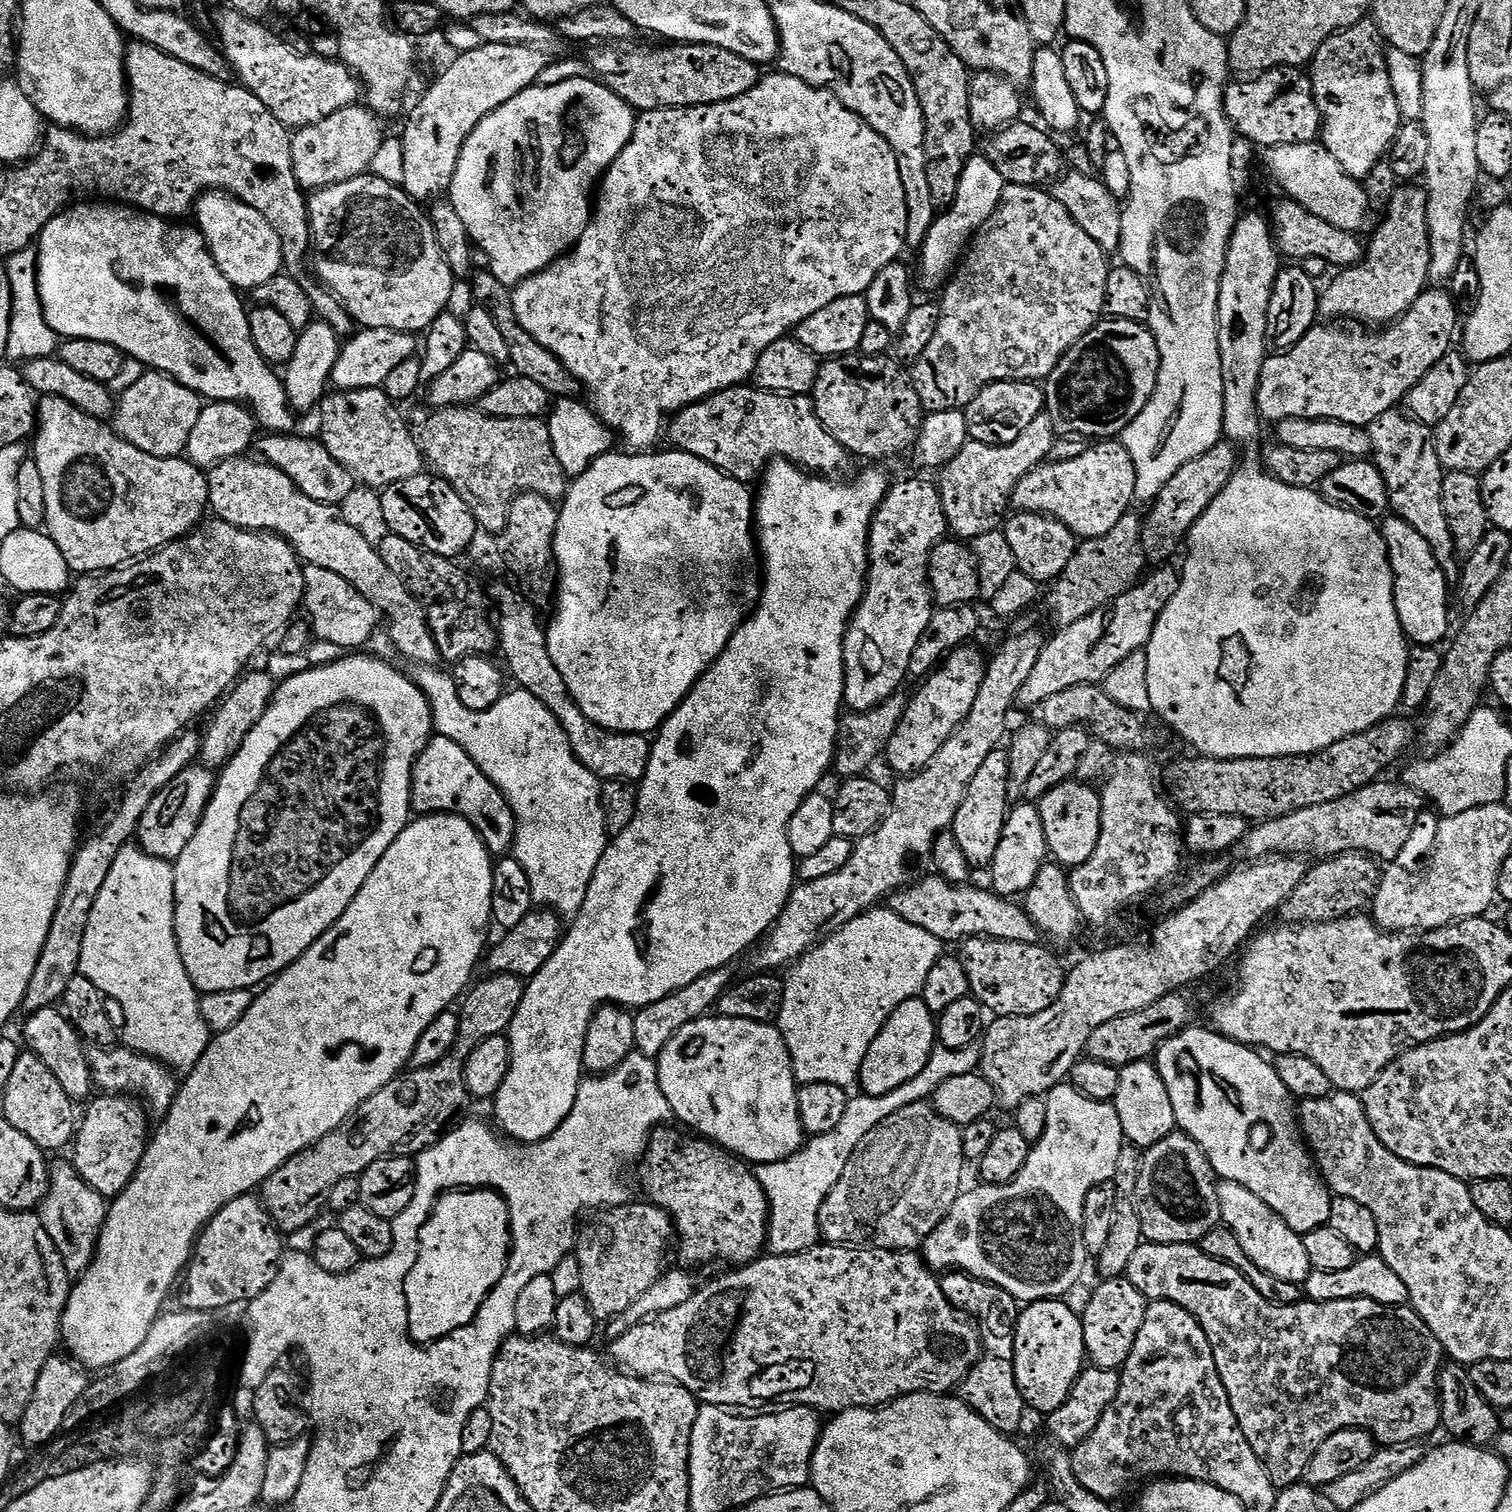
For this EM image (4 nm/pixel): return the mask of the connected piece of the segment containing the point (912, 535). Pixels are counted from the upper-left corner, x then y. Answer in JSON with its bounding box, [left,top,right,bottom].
[844,480,949,712]

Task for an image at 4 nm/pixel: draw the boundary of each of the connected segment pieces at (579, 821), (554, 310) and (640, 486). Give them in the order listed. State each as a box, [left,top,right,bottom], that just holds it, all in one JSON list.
[[411,664,610,918],[512,70,908,449],[546,450,762,733]]

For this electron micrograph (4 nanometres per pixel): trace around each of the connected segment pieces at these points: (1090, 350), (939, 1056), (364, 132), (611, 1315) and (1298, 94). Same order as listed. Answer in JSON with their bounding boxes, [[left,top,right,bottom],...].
[[1043,319,1160,442],[755,1043,981,1256],[292,106,386,190],[574,1202,673,1322],[1224,68,1320,149]]

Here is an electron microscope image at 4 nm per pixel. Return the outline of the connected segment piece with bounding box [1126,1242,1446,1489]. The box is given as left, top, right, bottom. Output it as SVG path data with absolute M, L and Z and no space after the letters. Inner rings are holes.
M1147 1242L1140 1244L1134 1258L1130 1258L1126 1278L1140 1291L1145 1300L1174 1302L1185 1308L1200 1323L1212 1347L1214 1362L1218 1366L1222 1386L1226 1386L1226 1394L1230 1398L1230 1406L1238 1418L1238 1426L1242 1430L1246 1442L1250 1442L1254 1454L1270 1474L1277 1489L1301 1483L1306 1466L1310 1466L1310 1458L1314 1458L1314 1450L1318 1450L1318 1446L1322 1446L1322 1442L1326 1442L1326 1438L1330 1438L1330 1434L1338 1434L1338 1430L1343 1428L1362 1428L1364 1431L1372 1433L1377 1445L1383 1446L1424 1442L1435 1428L1441 1427L1438 1385L1446 1353L1442 1342L1438 1342L1438 1338L1434 1338L1430 1326L1426 1326L1424 1319L1411 1306L1379 1304L1373 1300L1314 1302L1310 1299L1305 1299L1298 1304L1275 1304L1262 1298L1262 1294L1258 1294L1258 1290L1254 1290L1252 1283L1234 1266L1210 1258L1210 1254L1206 1254L1194 1244L1149 1244Z

